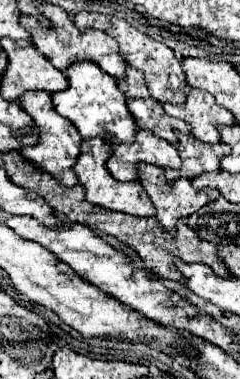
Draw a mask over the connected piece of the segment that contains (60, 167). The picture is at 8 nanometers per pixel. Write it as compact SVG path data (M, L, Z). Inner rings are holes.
M23 93L23 97L19 97L19 105L31 115L35 131L37 131L37 143L35 145L23 145L19 151L23 157L27 157L27 161L31 161L35 167L51 173L59 183L73 187L77 185L77 177L71 171L71 165L75 163L77 155L79 155L79 131L71 125L71 121L67 121L65 117L59 117L59 113L55 111L53 103L51 103L51 95L49 93Z

